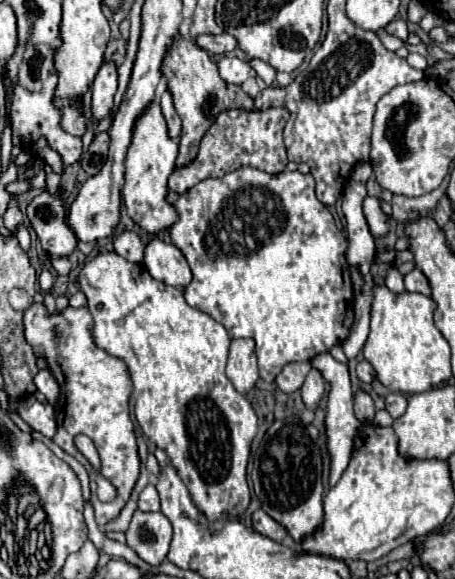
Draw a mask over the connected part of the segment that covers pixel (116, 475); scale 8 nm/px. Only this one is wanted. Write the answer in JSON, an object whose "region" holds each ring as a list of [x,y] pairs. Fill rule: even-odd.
{"region":[[[33,303],[25,311],[25,339],[33,347],[35,355],[45,355],[49,361],[49,371],[57,379],[61,387],[59,401],[55,405],[57,415],[57,433],[53,441],[69,455],[73,455],[89,473],[91,479],[91,503],[95,509],[95,521],[99,527],[105,527],[113,521],[121,509],[125,507],[135,481],[139,477],[139,455],[137,455],[137,439],[133,431],[129,397],[133,391],[133,383],[127,371],[127,365],[99,349],[91,339],[91,313],[87,307],[67,307],[63,313],[47,315],[45,305]],[[75,435],[87,435],[93,439],[99,459],[101,459],[101,475],[109,479],[117,487],[117,499],[111,503],[101,503],[97,499],[97,471],[87,461],[83,453],[77,451],[73,439]]]}

